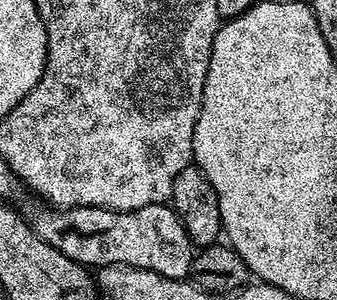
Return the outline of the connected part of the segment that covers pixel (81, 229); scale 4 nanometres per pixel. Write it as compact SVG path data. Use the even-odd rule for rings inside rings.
M167 204L141 206L132 212L115 212L112 208L60 208L31 216L29 223L36 234L52 244L61 254L84 266L124 264L130 268L148 268L174 280L188 279L193 245L183 221Z

